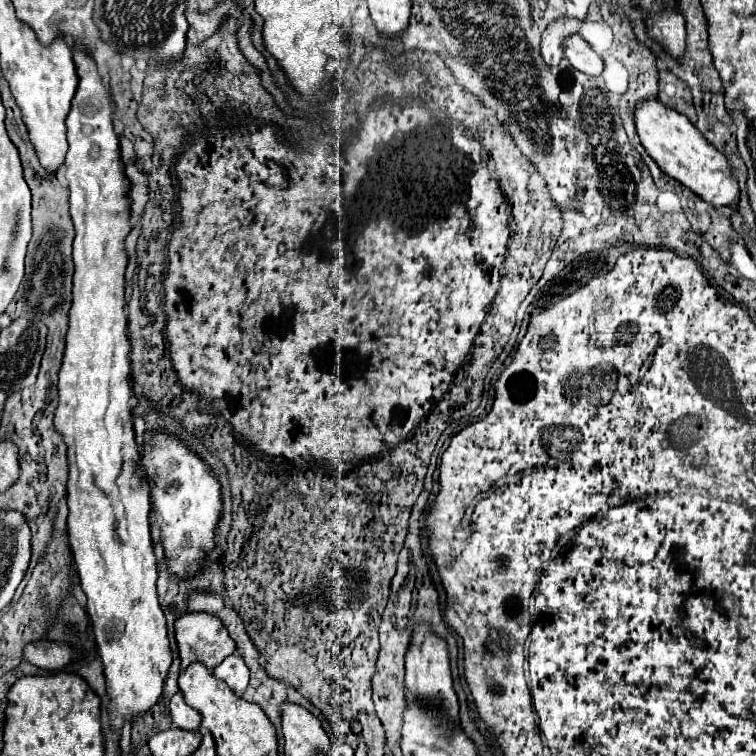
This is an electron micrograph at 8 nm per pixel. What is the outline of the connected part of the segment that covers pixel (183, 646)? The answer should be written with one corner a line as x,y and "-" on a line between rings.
187,612
179,616
175,620
175,640
179,646
181,670
193,662
201,662
213,670
223,658
235,652
227,628
207,612

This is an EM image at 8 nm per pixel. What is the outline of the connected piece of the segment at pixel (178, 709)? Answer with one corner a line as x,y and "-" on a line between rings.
177,692
177,694
171,698
169,712
171,712
173,726
177,726
177,728
197,730
197,728
201,726
201,714
199,714
195,708
191,708
191,706
185,704
181,692

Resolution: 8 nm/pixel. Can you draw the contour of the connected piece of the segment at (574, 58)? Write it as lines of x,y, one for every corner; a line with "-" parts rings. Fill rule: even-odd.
571,34
563,40
563,52
573,68
589,76
599,76
603,72
601,56
597,56
597,52
579,34

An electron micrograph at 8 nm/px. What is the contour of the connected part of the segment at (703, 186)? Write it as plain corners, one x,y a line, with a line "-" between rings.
653,98
641,100
635,108
635,130
637,130
637,136
643,144
643,148
647,150
647,154
657,162
657,166
665,174
669,174
671,178
675,178
677,182
681,182
695,194
703,196
703,200
707,200
715,208
719,208
719,206
735,208
737,206
739,184
737,184
737,178
733,176
733,172
729,170
725,156
721,156
721,152
717,152
703,138
703,134
689,122
687,116
665,106
659,100
653,100

